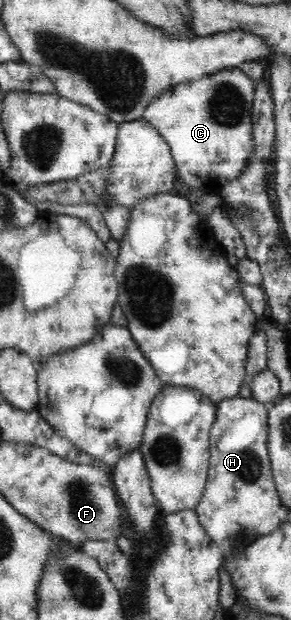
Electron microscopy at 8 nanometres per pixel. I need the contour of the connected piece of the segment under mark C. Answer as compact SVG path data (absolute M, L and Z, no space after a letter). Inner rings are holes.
M238 67L224 68L202 77L162 92L158 98L154 98L154 102L150 102L143 118L160 131L162 138L170 145L177 174L188 186L220 191L230 180L242 176L254 158L256 145L250 115L255 88L252 78Z

